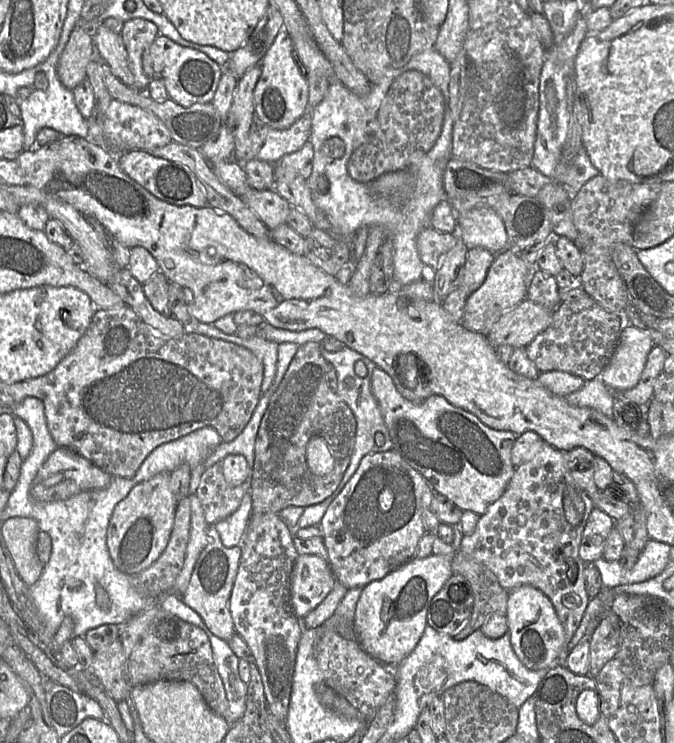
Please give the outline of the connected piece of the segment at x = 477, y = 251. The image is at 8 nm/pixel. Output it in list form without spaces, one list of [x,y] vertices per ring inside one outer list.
[[[475,247],[468,250],[460,285],[468,296],[484,282],[495,254],[485,248]]]

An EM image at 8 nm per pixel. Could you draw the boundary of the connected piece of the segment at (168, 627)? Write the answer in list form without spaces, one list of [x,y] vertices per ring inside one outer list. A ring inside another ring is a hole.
[[[160,605],[147,631],[128,658],[128,679],[133,686],[159,680],[181,680],[194,684],[209,708],[232,726],[237,720],[232,715],[222,679],[214,662],[207,634],[201,628],[167,612]]]

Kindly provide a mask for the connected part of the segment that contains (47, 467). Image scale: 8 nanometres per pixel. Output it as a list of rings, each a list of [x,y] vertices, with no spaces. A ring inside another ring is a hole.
[[[57,447],[44,462],[34,478],[30,494],[37,501],[68,499],[80,492],[107,487],[112,475],[72,449]]]

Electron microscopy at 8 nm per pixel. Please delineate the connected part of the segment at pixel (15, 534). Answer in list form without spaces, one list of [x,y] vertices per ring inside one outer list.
[[[12,517],[2,523],[3,538],[27,586],[38,581],[44,567],[37,553],[38,534],[38,523],[30,517]]]

